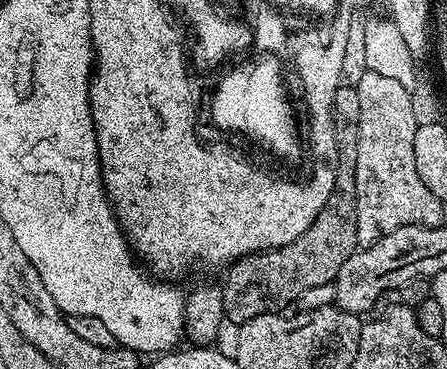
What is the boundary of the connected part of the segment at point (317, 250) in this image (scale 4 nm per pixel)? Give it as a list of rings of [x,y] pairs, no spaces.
[[[341,85],[336,88],[336,92],[332,94],[332,131],[336,134],[336,148],[338,149],[338,163],[336,164],[336,180],[334,181],[334,193],[330,193],[330,201],[326,201],[326,205],[322,205],[322,213],[318,213],[318,217],[314,217],[314,225],[310,225],[310,229],[306,229],[306,233],[302,233],[302,237],[298,237],[298,241],[290,241],[290,245],[282,245],[278,249],[270,249],[269,251],[256,251],[252,255],[244,255],[241,259],[237,259],[235,263],[227,268],[228,276],[222,279],[224,292],[222,293],[222,305],[224,306],[224,317],[229,324],[239,325],[250,321],[254,317],[262,317],[263,315],[274,315],[284,313],[289,310],[288,307],[295,304],[302,297],[302,293],[307,293],[310,289],[316,288],[317,285],[326,285],[327,283],[335,283],[338,277],[338,269],[342,269],[342,265],[346,265],[346,261],[358,249],[358,201],[356,200],[356,162],[358,161],[358,121],[362,108],[358,105],[358,93],[355,86]]]

